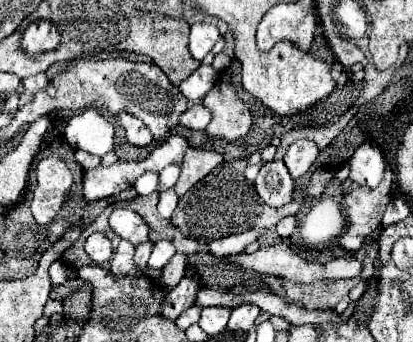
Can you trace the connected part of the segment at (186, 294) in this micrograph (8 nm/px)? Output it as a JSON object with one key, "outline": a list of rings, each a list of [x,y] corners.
{"outline":[[[183,277],[181,283],[163,297],[163,309],[161,309],[163,317],[175,321],[185,309],[193,305],[197,291],[199,291],[199,283],[195,279]]]}

